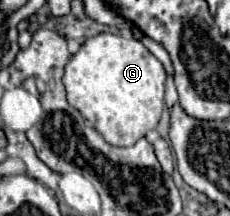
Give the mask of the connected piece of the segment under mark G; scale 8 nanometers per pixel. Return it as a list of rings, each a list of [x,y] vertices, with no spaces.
[[[102,32],[88,38],[64,70],[68,102],[104,136],[108,144],[132,146],[158,126],[164,110],[166,72],[160,60],[140,40]]]

